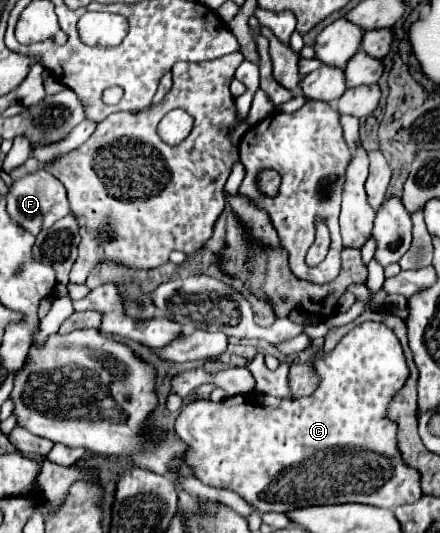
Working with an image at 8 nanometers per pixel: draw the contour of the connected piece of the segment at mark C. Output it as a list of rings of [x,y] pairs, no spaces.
[[[362,323],[346,333],[340,343],[314,361],[318,387],[310,397],[278,399],[260,393],[228,397],[220,403],[196,398],[182,408],[175,431],[188,444],[186,467],[196,479],[210,487],[222,487],[242,495],[260,513],[290,513],[310,505],[368,503],[396,509],[418,501],[424,493],[420,473],[408,467],[398,449],[398,425],[388,417],[392,397],[410,377],[402,345],[384,323]]]

